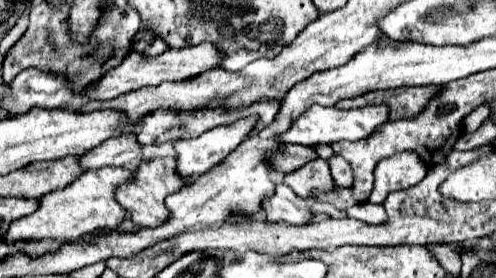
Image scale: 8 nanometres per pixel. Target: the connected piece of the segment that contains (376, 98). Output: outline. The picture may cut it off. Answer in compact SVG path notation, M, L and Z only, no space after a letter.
M411 86L411 88L367 92L363 96L344 99L343 102L338 102L336 107L350 109L361 108L367 104L387 104L389 106L389 120L411 118L425 108L425 104L433 98L433 94L437 90L439 90L437 86Z

